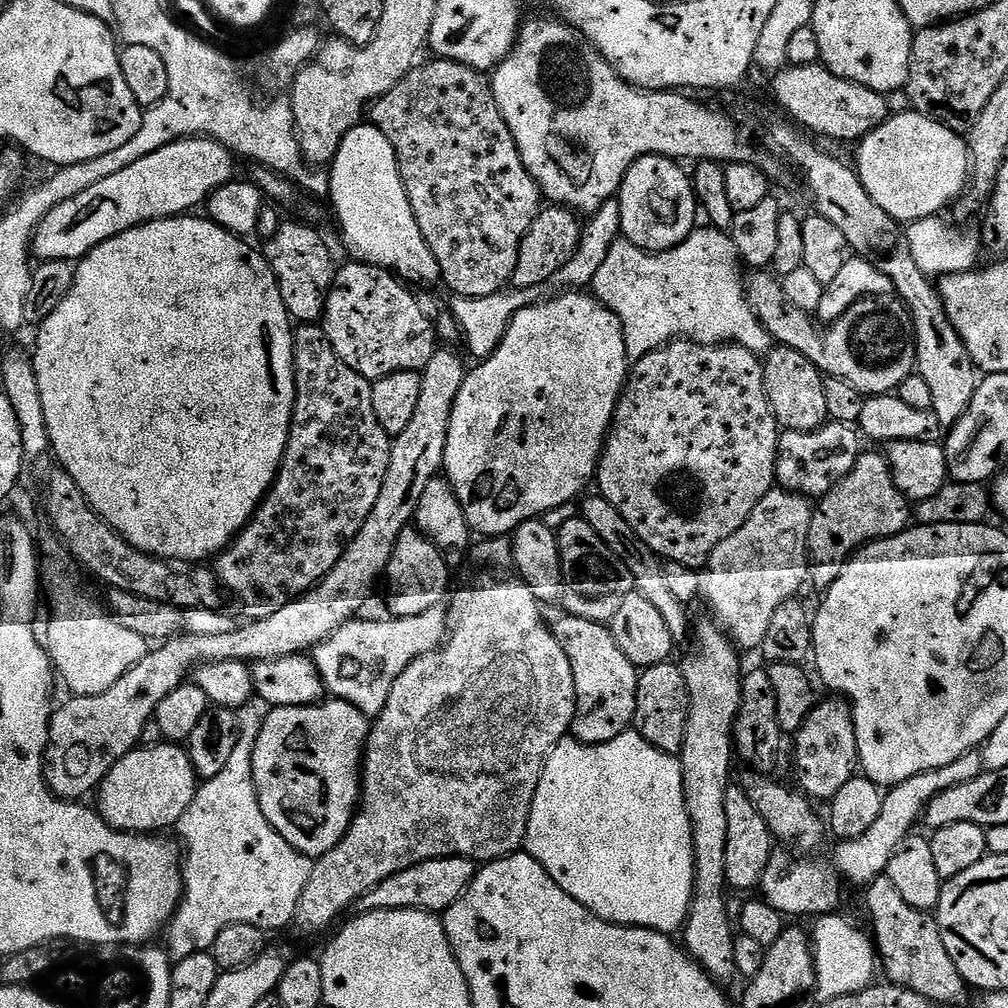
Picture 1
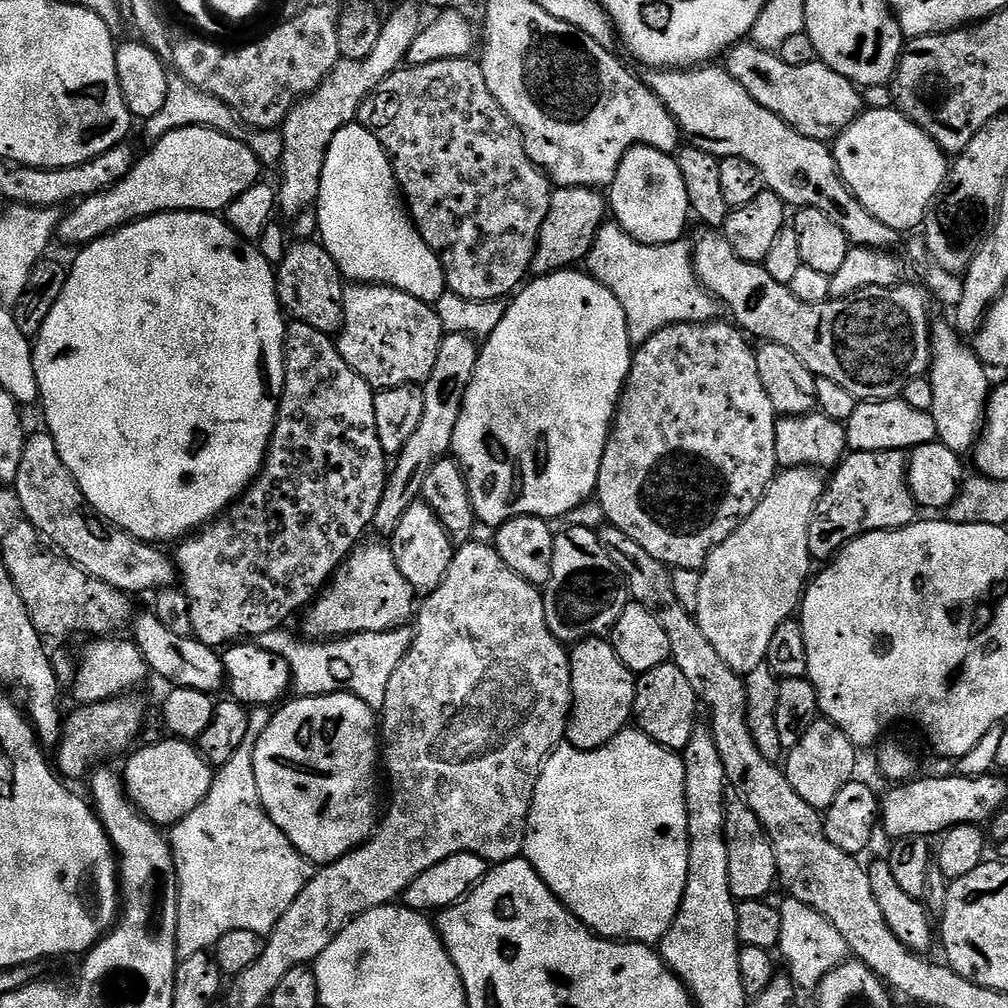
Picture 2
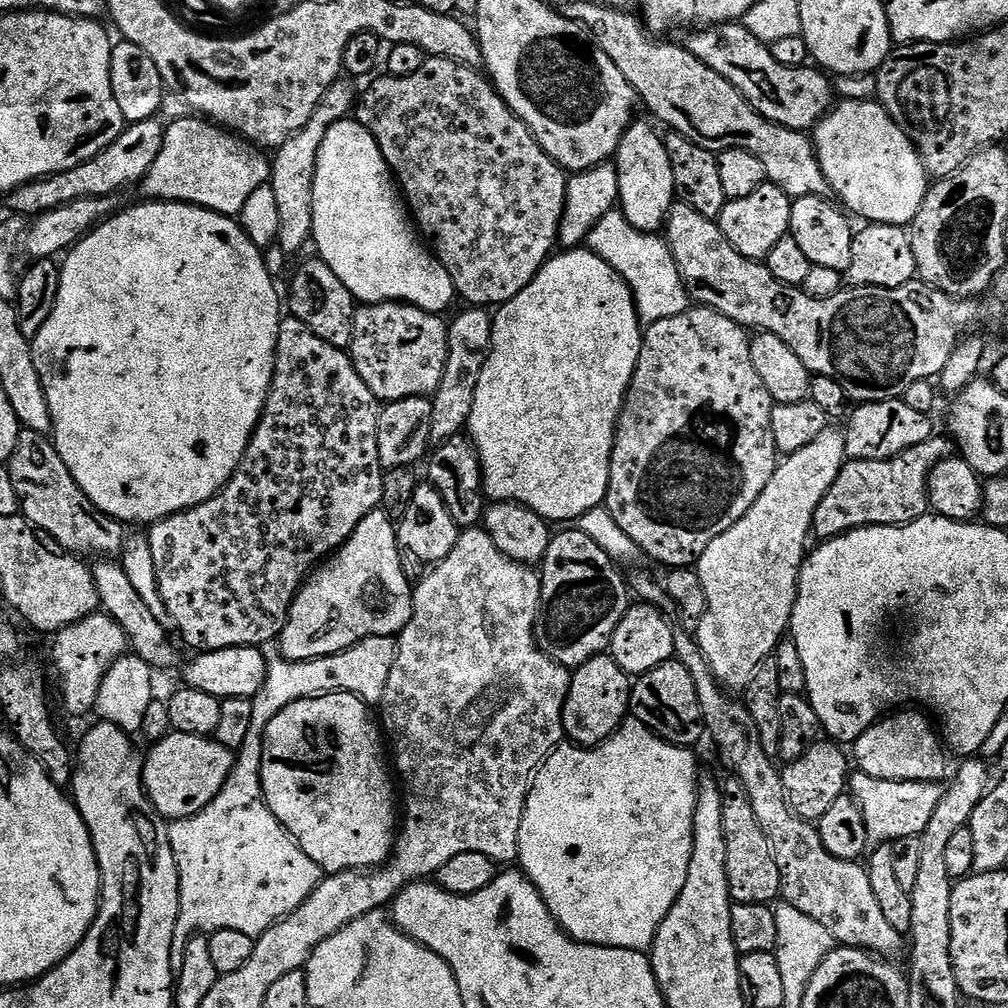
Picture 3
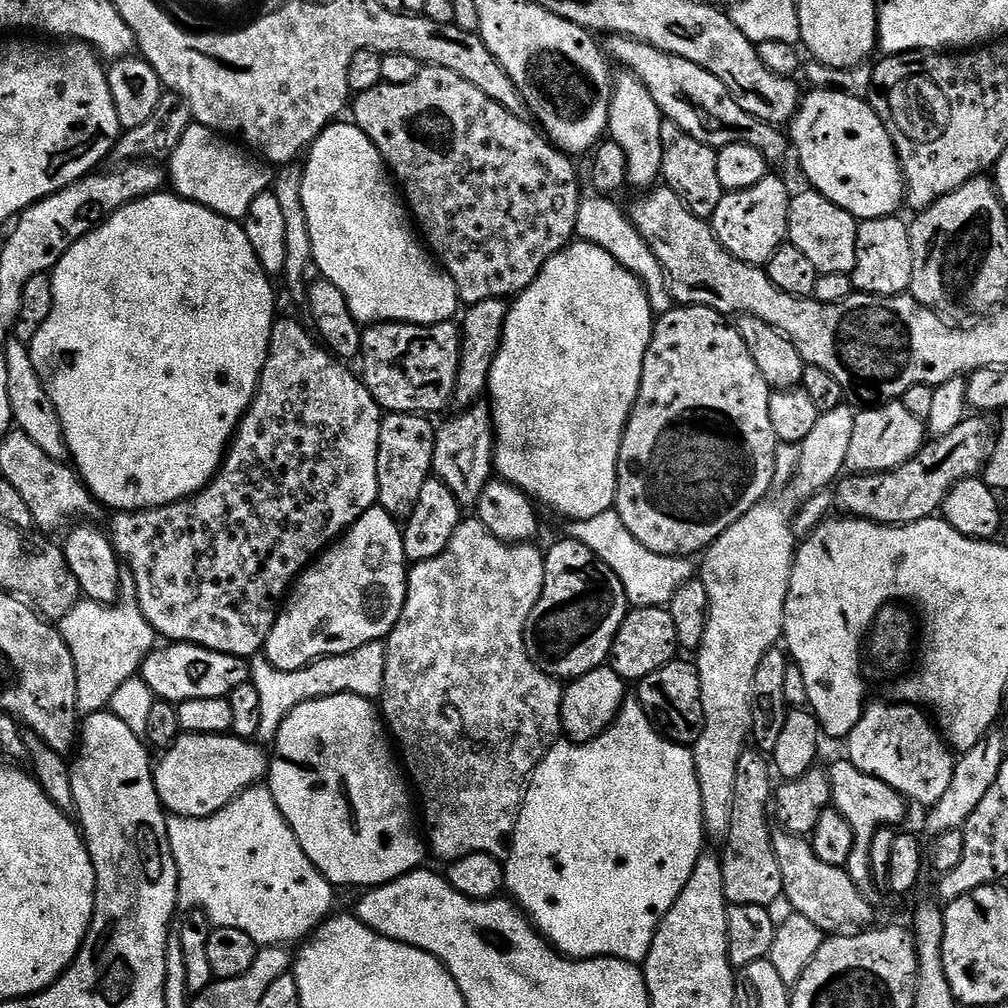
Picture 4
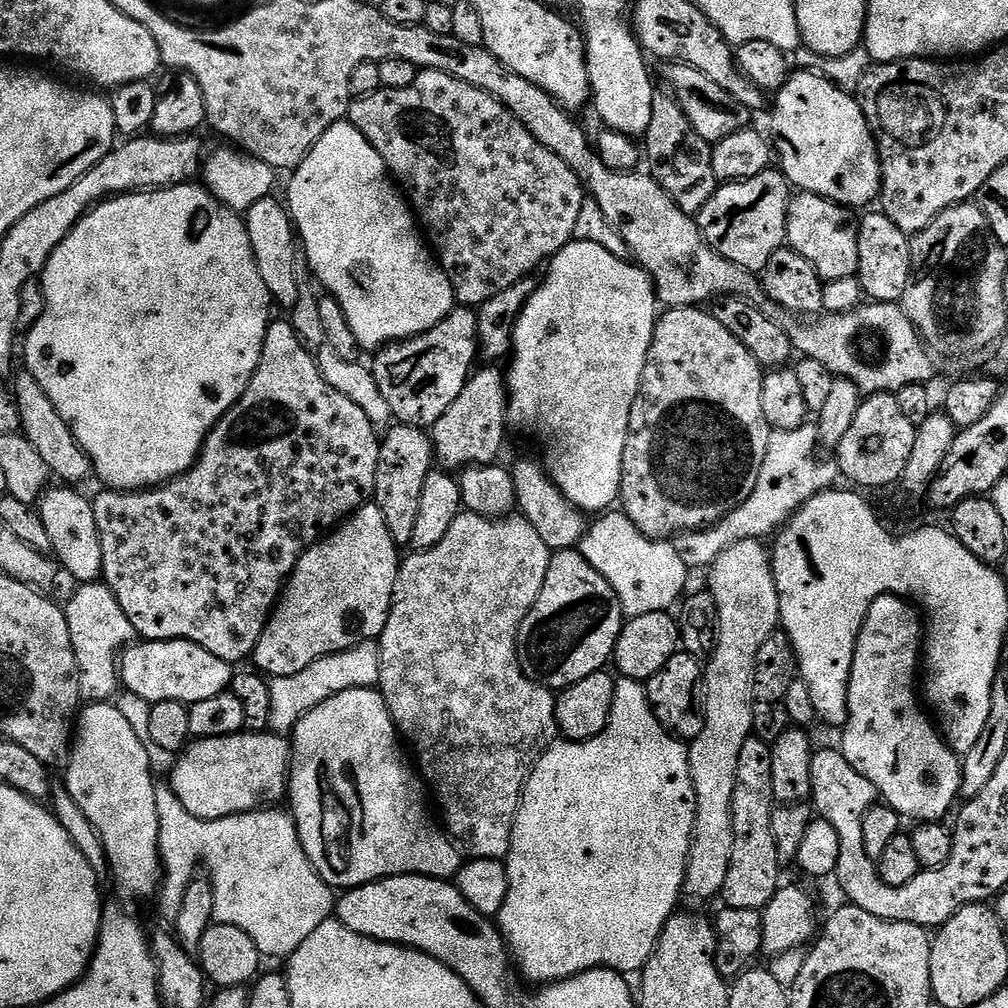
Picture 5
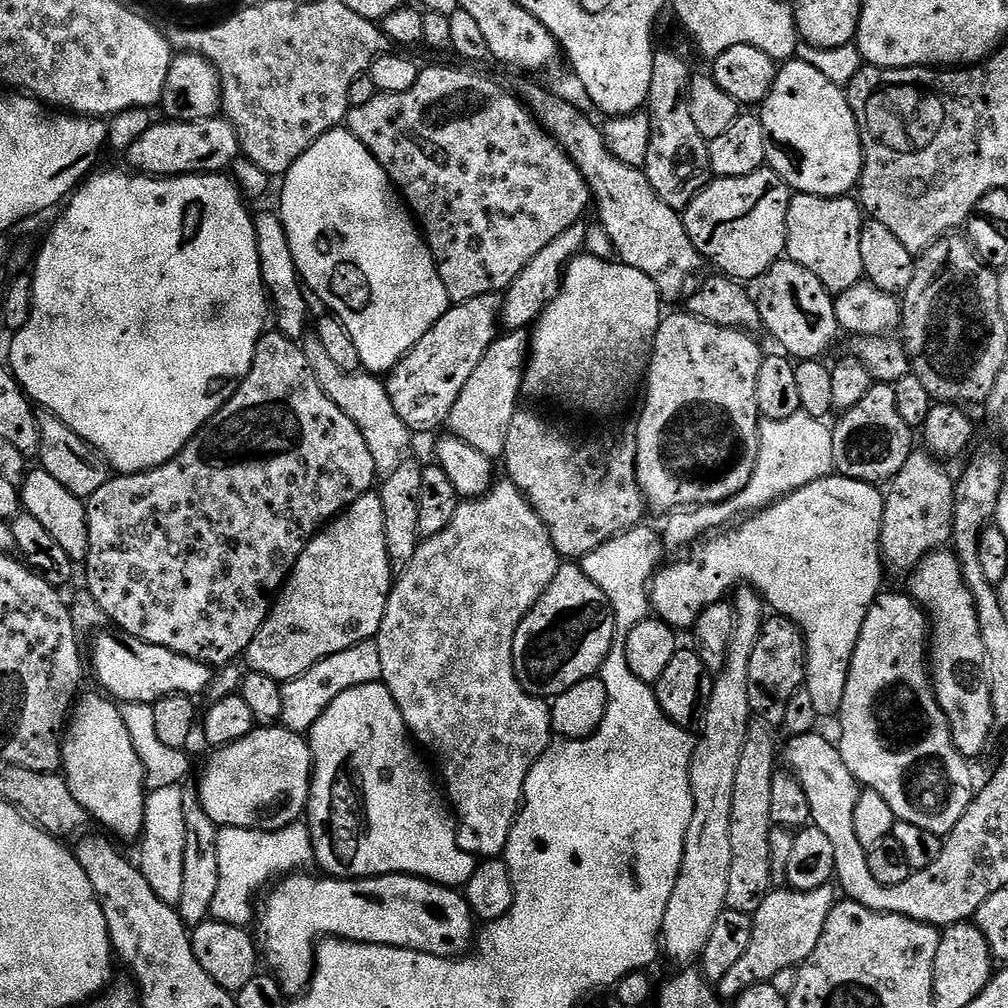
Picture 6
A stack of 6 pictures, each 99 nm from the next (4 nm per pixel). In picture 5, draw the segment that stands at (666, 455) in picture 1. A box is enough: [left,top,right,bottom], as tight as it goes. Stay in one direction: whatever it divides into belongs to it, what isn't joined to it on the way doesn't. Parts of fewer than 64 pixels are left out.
[619,306,773,540]

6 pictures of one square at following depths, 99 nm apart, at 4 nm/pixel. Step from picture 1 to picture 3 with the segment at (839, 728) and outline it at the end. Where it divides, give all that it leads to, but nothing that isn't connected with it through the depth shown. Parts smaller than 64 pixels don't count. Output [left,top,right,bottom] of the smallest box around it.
[780,739,850,822]

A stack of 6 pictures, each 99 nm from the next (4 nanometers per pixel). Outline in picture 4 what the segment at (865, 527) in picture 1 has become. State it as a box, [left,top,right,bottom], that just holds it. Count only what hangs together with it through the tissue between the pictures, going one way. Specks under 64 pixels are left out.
[834,420,990,526]

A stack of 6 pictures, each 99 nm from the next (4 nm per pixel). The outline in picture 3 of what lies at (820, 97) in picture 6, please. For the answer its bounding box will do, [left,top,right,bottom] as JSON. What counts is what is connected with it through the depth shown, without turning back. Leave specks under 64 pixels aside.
[814,99,930,225]

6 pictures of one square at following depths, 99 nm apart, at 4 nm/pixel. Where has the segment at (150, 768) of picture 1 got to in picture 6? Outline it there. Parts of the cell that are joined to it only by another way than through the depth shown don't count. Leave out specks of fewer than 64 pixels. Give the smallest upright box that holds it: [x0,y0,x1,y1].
[198,726,312,830]

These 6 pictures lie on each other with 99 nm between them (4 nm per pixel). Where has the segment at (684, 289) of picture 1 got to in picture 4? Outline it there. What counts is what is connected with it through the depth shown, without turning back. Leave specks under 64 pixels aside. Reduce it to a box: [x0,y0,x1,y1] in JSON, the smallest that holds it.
[575,194,674,314]

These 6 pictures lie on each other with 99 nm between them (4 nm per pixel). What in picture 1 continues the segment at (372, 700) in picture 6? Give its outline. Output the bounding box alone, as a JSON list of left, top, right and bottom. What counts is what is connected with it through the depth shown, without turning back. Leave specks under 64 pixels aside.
[252,698,370,858]

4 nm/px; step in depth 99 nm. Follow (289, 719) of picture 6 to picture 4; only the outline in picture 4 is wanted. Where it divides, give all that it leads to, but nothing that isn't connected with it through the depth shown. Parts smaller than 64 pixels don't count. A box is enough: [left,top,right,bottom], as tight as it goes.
[250,642,386,735]

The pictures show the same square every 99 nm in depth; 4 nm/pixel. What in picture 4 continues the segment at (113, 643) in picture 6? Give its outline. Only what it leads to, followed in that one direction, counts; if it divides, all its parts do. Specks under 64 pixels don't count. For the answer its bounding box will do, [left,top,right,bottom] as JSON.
[142,643,249,705]

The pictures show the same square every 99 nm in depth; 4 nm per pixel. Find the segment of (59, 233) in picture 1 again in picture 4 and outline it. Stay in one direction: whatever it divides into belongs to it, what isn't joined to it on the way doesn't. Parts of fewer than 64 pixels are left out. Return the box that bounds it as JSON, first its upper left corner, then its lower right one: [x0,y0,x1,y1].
[166,122,274,221]

